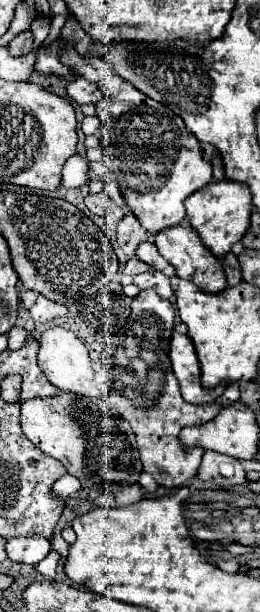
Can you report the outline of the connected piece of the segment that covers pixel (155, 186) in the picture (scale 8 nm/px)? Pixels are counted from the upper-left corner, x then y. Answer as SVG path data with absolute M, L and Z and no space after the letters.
M66 49L60 61L76 69L80 77L96 83L106 95L98 105L102 143L106 145L110 167L118 175L128 209L136 213L152 235L182 223L186 217L184 199L212 181L212 163L204 159L198 139L186 129L178 115L162 107L152 107L152 99L120 79L104 59L80 57L72 49Z

